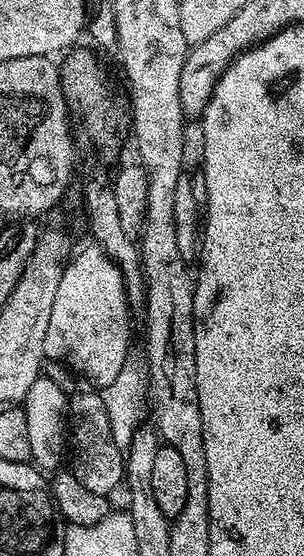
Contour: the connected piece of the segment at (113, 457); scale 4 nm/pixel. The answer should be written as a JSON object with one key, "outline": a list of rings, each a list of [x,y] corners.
{"outline":[[[86,388],[71,395],[68,403],[70,415],[70,450],[76,453],[76,459],[70,466],[71,473],[90,492],[98,492],[105,496],[111,490],[121,489],[126,478],[126,458],[114,440],[114,432],[110,432],[110,416],[106,416],[106,404],[103,393]]]}

